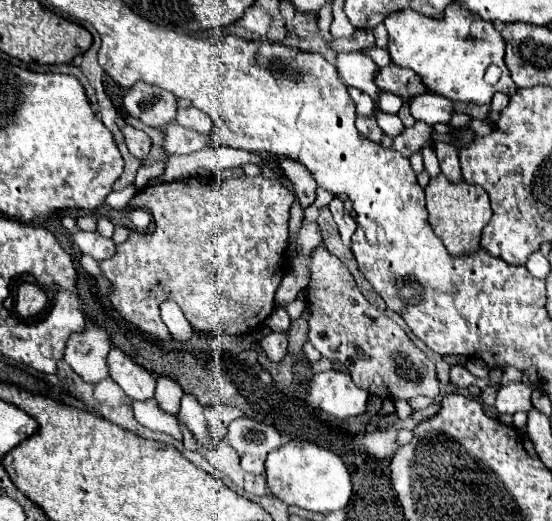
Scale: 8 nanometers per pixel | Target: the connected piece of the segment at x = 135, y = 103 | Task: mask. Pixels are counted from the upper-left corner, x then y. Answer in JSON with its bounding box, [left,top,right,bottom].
[124,82,176,128]

